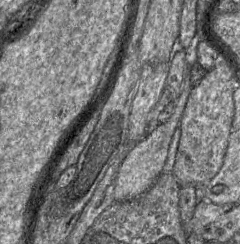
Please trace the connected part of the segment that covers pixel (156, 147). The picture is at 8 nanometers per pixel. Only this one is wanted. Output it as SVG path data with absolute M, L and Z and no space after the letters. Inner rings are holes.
M175 105L172 115L165 123L158 125L153 131L148 132L144 138L131 146L116 175L113 191L114 202L136 199L152 187L163 172L172 136L179 126L182 116L180 105Z

